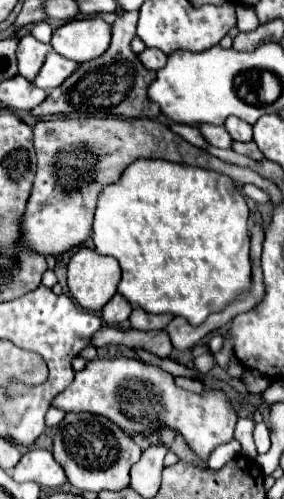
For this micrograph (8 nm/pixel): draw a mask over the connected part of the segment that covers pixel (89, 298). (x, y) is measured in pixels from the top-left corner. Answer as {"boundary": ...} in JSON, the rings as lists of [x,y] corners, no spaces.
{"boundary":[[[80,248],[68,262],[68,290],[72,298],[92,312],[100,312],[116,294],[120,264],[90,248]]]}

